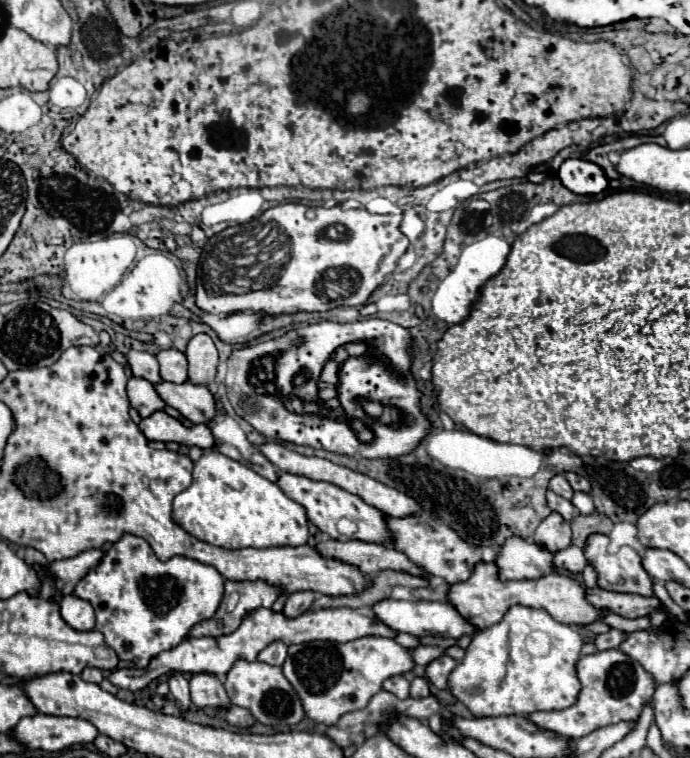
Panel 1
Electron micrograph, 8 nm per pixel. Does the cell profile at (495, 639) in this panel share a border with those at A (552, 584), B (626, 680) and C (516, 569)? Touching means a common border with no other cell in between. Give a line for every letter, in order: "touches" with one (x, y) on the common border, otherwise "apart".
A: touches (529, 607)
B: touches (572, 703)
C: apart

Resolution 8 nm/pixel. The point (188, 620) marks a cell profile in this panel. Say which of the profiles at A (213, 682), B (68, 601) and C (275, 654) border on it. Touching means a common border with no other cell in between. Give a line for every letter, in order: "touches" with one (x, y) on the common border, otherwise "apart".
A: apart
B: touches (91, 607)
C: apart

